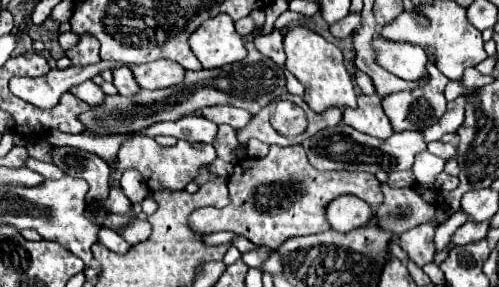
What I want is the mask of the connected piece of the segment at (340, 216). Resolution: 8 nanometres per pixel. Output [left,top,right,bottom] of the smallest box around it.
[326,195,372,233]

